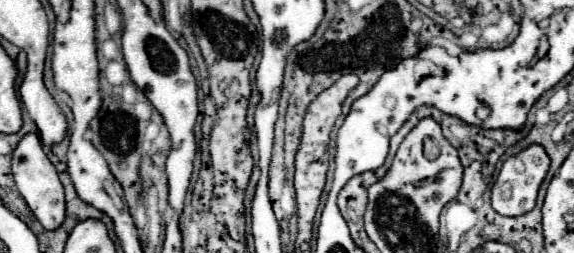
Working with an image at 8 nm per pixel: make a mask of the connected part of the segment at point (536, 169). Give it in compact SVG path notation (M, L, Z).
M531 144L529 148L507 158L503 162L503 168L491 190L491 202L493 202L495 212L499 212L501 216L521 216L521 214L531 212L535 206L535 200L537 200L539 186L549 170L549 164L551 164L551 160L549 160L545 148L539 144Z

